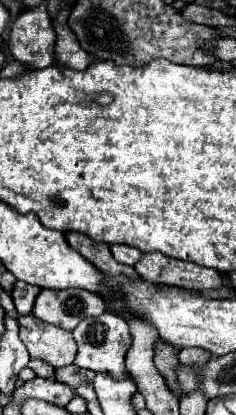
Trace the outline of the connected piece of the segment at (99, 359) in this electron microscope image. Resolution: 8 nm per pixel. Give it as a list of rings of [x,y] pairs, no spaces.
[[[101,313],[99,317],[85,317],[75,329],[73,329],[73,337],[77,341],[77,357],[75,357],[75,365],[91,369],[91,371],[109,371],[111,375],[119,377],[119,375],[129,375],[125,369],[125,353],[131,345],[131,335],[129,329],[125,325],[125,321],[113,313]]]

